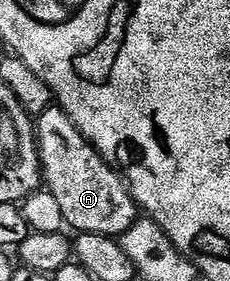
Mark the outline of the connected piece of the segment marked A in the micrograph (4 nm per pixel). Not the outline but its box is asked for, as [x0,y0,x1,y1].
[36,106,140,238]

